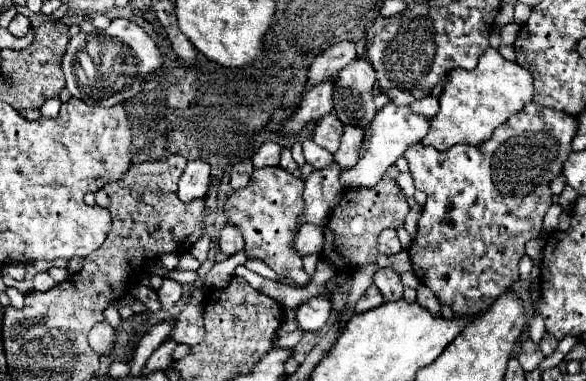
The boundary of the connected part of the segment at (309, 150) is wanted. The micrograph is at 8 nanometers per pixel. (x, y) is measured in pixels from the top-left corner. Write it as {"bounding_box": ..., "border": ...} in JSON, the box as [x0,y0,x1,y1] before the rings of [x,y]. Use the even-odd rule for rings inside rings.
{"bounding_box":[303,140,333,170],"border":[[[313,140],[303,142],[303,154],[305,154],[307,164],[311,164],[317,170],[321,170],[321,168],[325,168],[325,166],[329,166],[333,162],[333,154],[323,150],[321,146],[317,146]]]}

